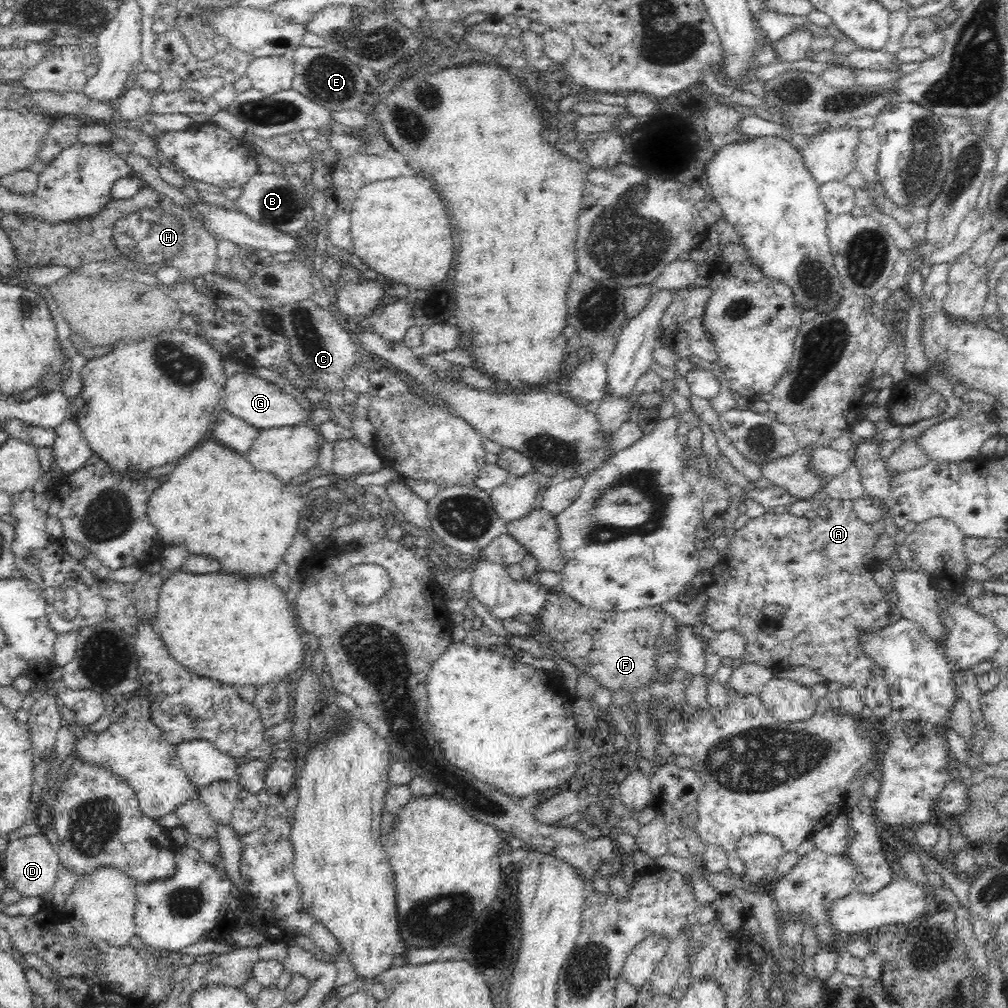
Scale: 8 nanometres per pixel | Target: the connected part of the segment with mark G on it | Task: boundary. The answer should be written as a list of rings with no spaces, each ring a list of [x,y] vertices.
[[[246,369],[227,377],[221,407],[258,430],[296,426],[307,418],[307,412],[294,396]]]

